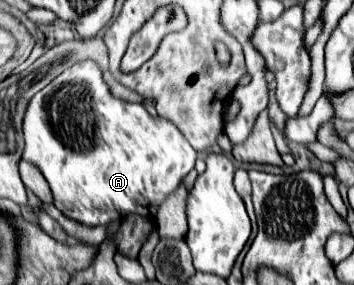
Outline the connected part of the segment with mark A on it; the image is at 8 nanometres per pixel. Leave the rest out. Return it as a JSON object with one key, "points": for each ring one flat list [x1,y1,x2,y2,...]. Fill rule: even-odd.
{"points":[[81,60,67,68,31,98,23,120,23,132,23,158,43,172,51,186,55,206,65,216,87,226,109,224,127,214,155,218,159,204,177,190,183,178,195,168,197,158,191,144,169,120,151,118,141,104,113,98,93,60]]}

